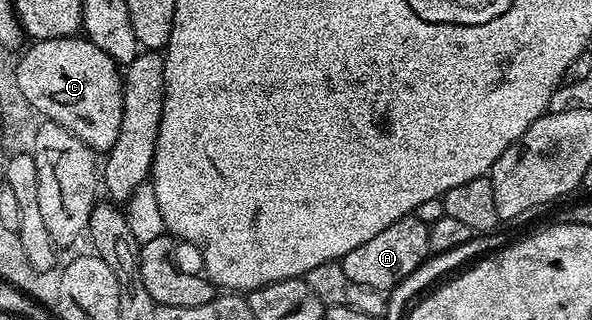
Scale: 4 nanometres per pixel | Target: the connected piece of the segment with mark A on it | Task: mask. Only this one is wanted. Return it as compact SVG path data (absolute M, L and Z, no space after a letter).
M411 214L395 221L395 225L387 225L383 233L378 233L376 237L371 237L371 241L359 245L359 249L351 249L351 253L347 253L339 262L343 273L347 273L351 281L389 293L397 283L419 269L430 255L429 224L419 221L416 214Z

